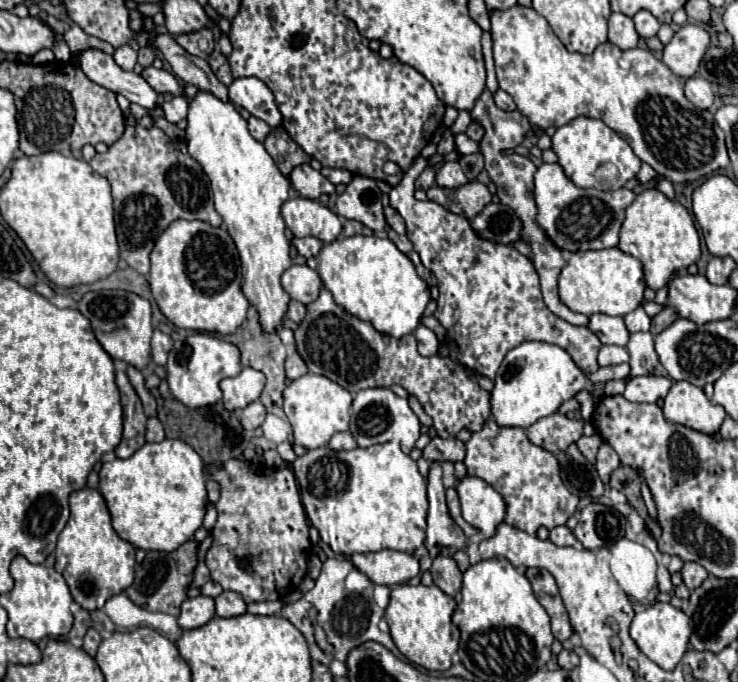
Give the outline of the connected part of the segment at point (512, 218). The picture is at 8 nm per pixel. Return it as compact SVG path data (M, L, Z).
M502 203L486 205L474 219L470 219L470 225L478 237L492 243L514 245L522 239L522 221L512 207Z

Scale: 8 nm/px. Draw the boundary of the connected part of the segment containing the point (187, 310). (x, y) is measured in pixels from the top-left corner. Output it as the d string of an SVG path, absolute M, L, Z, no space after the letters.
M176 219L158 237L150 253L150 287L160 311L178 329L228 335L246 319L250 307L240 283L240 259L224 227L212 227L206 221Z

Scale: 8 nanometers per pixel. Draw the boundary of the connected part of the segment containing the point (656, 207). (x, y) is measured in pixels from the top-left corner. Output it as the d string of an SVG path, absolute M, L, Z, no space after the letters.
M646 189L630 203L618 247L642 263L646 283L652 289L662 289L674 271L700 259L700 237L692 217L678 201L666 199L658 189Z

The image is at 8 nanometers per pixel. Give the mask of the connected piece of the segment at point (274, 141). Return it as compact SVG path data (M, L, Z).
M280 125L280 131L270 131L270 135L264 141L264 147L270 153L270 157L280 163L280 171L286 177L292 173L294 167L310 161L310 155L306 155L302 147L298 147L298 143L290 139L290 135L282 125Z

